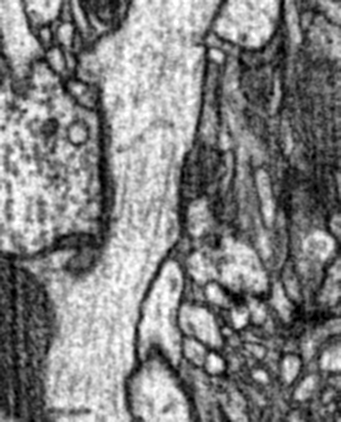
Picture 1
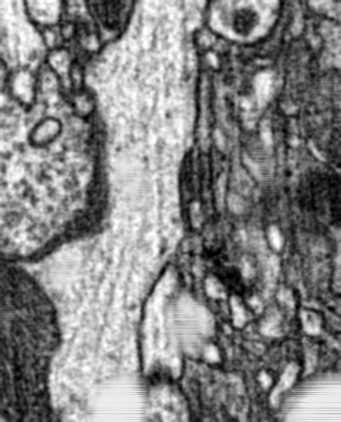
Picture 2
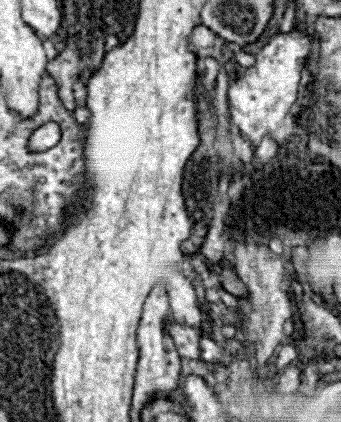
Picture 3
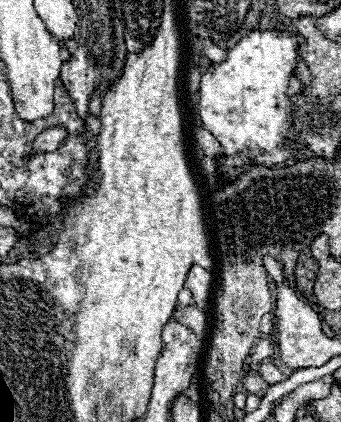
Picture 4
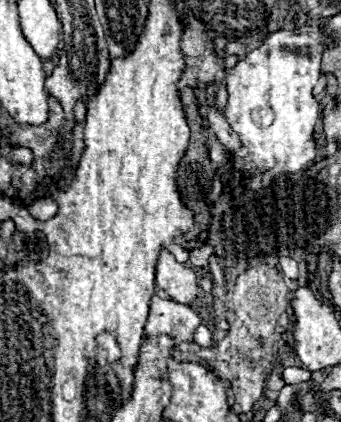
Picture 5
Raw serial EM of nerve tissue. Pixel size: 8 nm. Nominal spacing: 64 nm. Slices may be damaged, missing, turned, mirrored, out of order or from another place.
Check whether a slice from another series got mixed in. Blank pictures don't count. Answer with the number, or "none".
none

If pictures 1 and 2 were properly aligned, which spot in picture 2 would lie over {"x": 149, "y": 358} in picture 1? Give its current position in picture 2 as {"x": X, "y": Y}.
{"x": 151, "y": 357}

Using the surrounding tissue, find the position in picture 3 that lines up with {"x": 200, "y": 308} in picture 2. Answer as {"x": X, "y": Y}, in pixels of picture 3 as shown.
{"x": 199, "y": 311}

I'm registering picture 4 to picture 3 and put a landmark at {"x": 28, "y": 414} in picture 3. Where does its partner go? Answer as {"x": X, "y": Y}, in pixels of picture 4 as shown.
{"x": 39, "y": 408}

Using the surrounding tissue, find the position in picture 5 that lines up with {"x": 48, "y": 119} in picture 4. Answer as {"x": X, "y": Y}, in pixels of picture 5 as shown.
{"x": 39, "y": 119}

